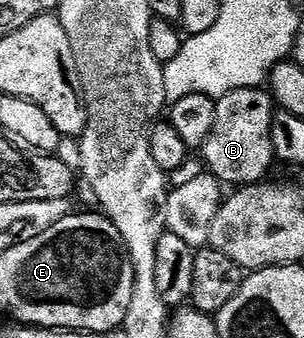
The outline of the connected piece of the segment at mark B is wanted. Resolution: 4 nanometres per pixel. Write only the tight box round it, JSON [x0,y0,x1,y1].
[202,87,278,186]

